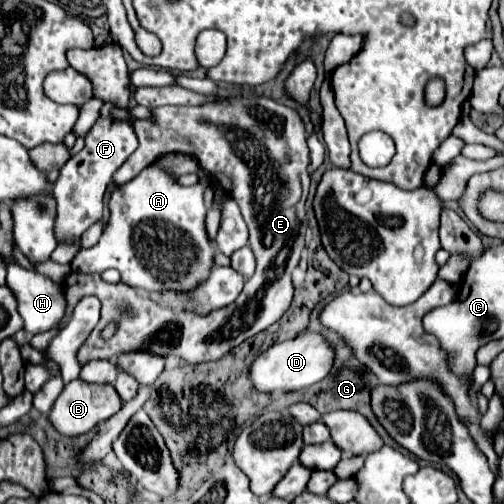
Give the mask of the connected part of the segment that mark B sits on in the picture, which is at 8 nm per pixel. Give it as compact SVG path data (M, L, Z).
M77 378L77 380L69 382L63 388L63 392L59 394L59 398L55 400L55 406L49 412L49 420L61 434L77 436L77 434L89 432L101 420L105 422L107 418L117 414L121 410L121 406L123 406L123 402L117 396L117 390L111 388L111 384L99 384L99 386L97 384L85 384L85 380Z

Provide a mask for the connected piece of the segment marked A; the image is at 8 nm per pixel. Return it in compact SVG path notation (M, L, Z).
M157 162L149 168L141 170L131 182L119 186L109 200L111 220L107 228L103 230L101 240L83 252L81 256L73 260L71 270L79 270L83 274L101 274L107 268L115 268L121 274L121 280L129 286L143 288L149 292L193 292L205 276L209 276L209 268L215 264L215 242L209 238L205 228L205 214L207 206L203 200L203 184L195 186L181 186L173 176L167 172L161 172L157 168Z

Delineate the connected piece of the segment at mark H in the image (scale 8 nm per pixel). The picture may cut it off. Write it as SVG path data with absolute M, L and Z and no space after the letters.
M7 264L7 286L13 290L13 294L19 300L19 314L25 322L27 334L35 336L35 334L49 332L65 318L67 300L63 296L63 288L59 284L55 284L53 280L49 280L47 276L41 276L39 272L23 268L19 264Z

